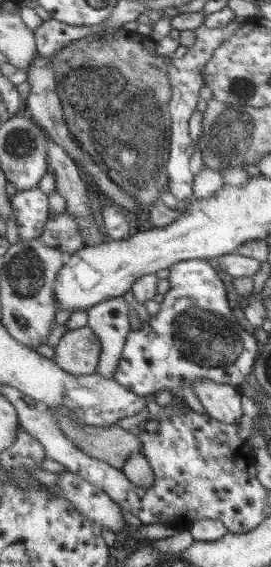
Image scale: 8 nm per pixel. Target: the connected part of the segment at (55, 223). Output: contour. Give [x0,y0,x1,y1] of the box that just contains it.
[39,211,85,256]

